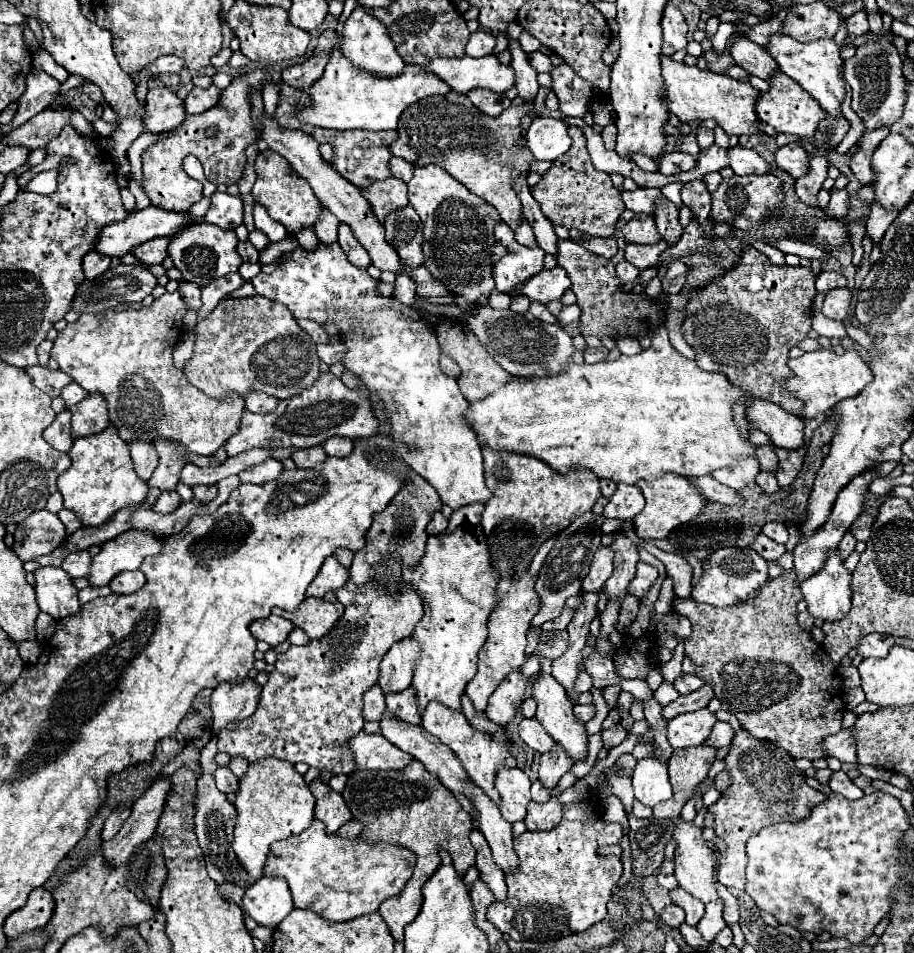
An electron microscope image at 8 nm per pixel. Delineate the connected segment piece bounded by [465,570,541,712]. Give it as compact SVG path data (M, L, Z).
M525 570L519 576L501 580L501 584L499 584L499 606L491 612L489 622L487 622L489 638L487 638L487 644L479 652L479 670L465 688L465 694L471 698L475 710L479 710L479 712L485 710L489 694L493 694L497 684L501 684L501 680L513 668L521 668L521 664L525 662L525 634L531 626L533 616L541 608L541 600L533 588L535 580L537 578L531 576L529 570Z

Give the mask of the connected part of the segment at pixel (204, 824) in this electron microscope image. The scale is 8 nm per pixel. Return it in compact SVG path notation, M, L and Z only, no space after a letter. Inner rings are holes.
M214 735L207 745L201 751L200 765L203 770L203 776L197 782L197 798L195 798L195 834L199 838L199 846L203 850L203 856L207 860L207 872L209 878L217 884L229 882L241 888L249 888L253 884L251 876L245 872L245 868L241 866L241 862L237 860L231 842L233 842L233 828L235 828L235 820L237 820L237 810L233 804L227 802L225 794L219 792L215 788L215 780L213 780L213 772L217 769L215 756L217 755L217 735Z

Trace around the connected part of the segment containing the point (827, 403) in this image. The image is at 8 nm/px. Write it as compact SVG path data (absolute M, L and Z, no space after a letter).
M817 350L807 352L801 358L791 358L787 364L795 376L787 378L783 388L803 402L801 418L815 418L817 414L829 412L837 402L855 398L873 380L869 366L861 360L857 350L847 350L841 356L833 350Z

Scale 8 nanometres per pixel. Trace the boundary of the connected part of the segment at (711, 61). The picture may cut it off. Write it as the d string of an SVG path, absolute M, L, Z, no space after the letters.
M727 46L727 50L723 54L717 54L715 50L709 50L709 52L703 54L703 58L707 60L707 68L711 72L715 72L715 74L725 74L731 66L735 66L735 60L729 54L729 46Z

